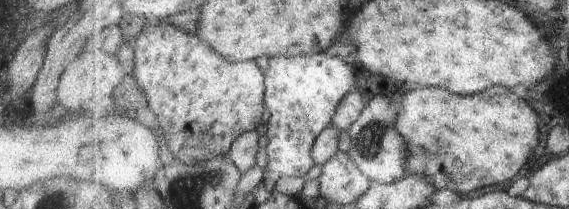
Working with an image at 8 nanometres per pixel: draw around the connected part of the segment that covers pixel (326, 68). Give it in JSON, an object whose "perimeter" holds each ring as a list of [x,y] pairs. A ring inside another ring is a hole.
{"perimeter":[[[325,54],[317,56],[281,56],[273,58],[267,68],[267,106],[272,117],[268,122],[269,165],[264,172],[266,187],[277,190],[281,178],[289,176],[305,177],[316,162],[313,150],[321,133],[334,121],[343,99],[355,86],[355,72],[343,58],[329,58]]]}

